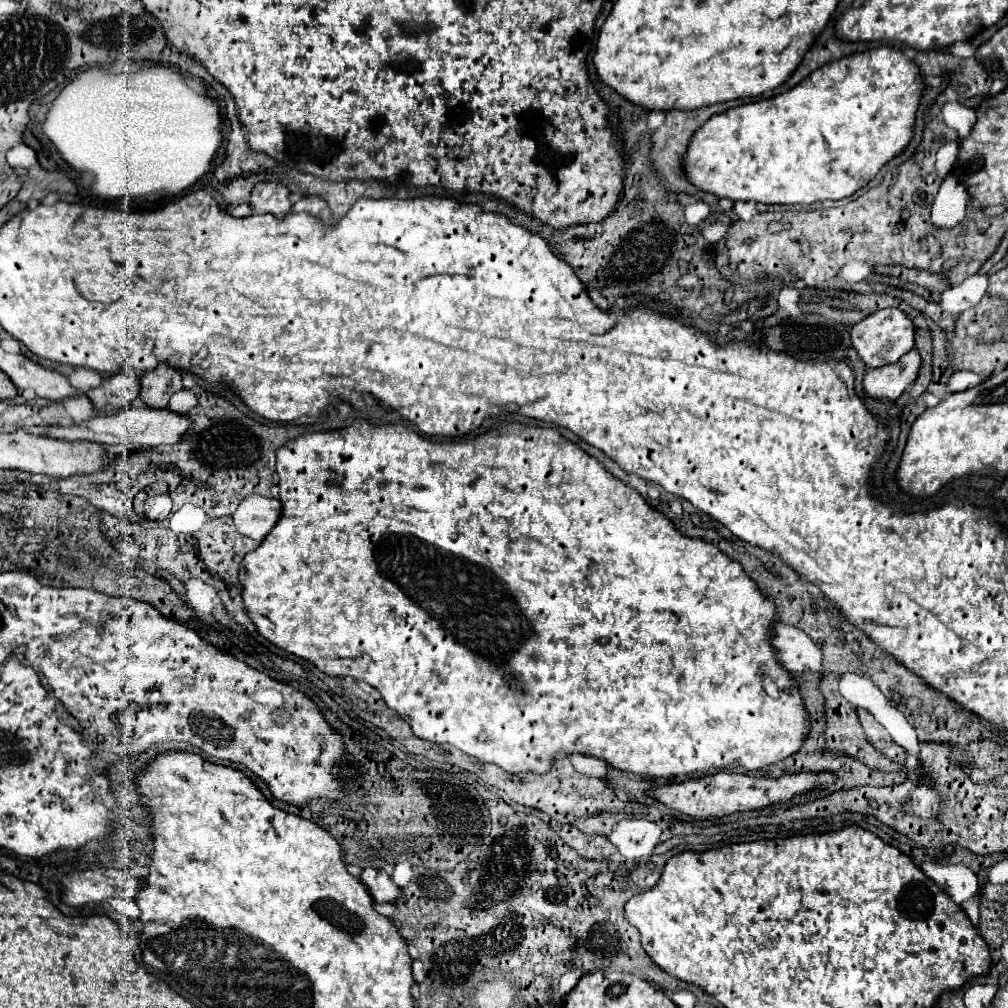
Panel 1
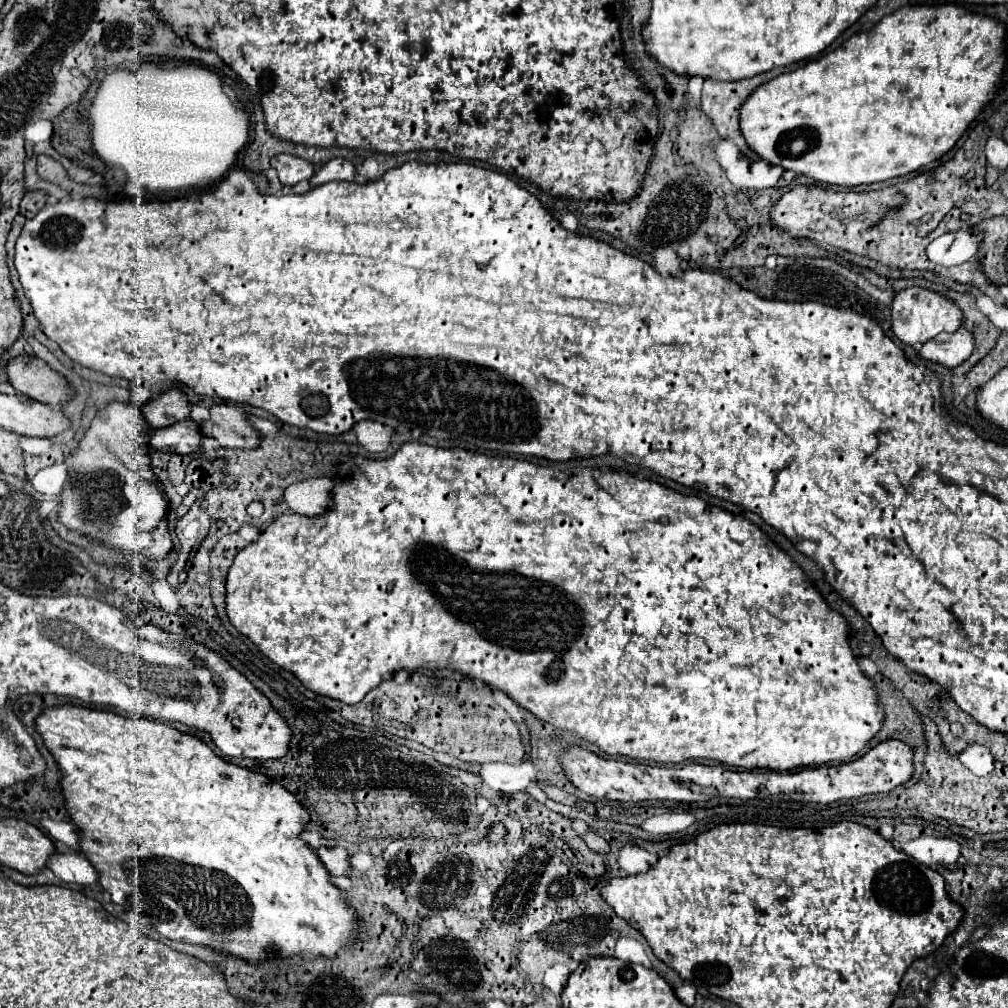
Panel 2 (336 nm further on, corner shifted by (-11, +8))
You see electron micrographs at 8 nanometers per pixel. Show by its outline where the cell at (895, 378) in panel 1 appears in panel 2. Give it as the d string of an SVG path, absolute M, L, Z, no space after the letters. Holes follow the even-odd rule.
M960 327L954 333L940 333L932 341L926 341L920 347L920 357L924 361L940 363L948 369L954 369L970 357L972 349L974 349L972 335L964 327Z

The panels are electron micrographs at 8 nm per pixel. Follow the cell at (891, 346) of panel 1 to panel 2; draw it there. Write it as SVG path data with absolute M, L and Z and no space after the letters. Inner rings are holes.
M910 287L910 289L896 293L890 311L892 311L892 331L894 331L894 335L904 345L910 345L910 347L916 347L918 343L922 345L922 343L934 339L942 331L952 333L962 323L962 313L952 301L948 301L946 297L942 297L934 291L920 289L920 287Z

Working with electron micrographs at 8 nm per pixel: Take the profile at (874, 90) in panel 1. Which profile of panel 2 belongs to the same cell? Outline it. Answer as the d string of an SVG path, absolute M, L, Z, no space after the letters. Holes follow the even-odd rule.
M944 3L944 5L916 5L916 7L902 7L896 13L884 17L880 23L876 23L870 31L858 33L850 37L842 47L836 51L806 63L804 67L798 67L794 71L782 73L774 77L772 81L760 85L742 105L740 109L740 129L748 143L748 147L770 165L778 165L786 171L792 171L796 175L812 177L814 181L828 183L828 185L842 185L842 187L854 187L854 185L866 185L866 183L880 183L892 177L900 177L906 173L912 173L920 169L922 165L928 165L936 159L940 159L946 151L950 151L956 141L962 137L966 127L974 121L974 117L982 111L982 107L994 99L996 89L1000 85L1000 77L1006 63L1006 31L1004 25L992 17L976 15L966 11L960 5Z

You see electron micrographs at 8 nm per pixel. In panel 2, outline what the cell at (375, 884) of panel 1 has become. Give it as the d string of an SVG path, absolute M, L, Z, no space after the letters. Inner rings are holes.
M320 847L320 849L316 849L316 853L318 853L320 861L326 865L326 869L330 871L330 875L334 875L334 877L350 875L350 869L352 869L350 855L344 847L332 847L332 849Z

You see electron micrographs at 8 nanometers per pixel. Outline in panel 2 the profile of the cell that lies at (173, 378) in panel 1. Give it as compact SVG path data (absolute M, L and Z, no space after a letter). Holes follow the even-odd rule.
M170 389L162 393L158 399L148 401L142 409L138 409L132 403L122 401L110 401L104 409L98 409L96 417L92 419L90 429L84 433L78 449L74 455L70 455L70 483L62 491L62 509L60 509L60 521L68 529L76 529L92 539L98 539L102 543L108 543L112 547L118 547L128 553L144 553L150 559L162 559L172 549L170 533L156 531L152 533L160 521L166 517L166 497L162 493L162 485L150 471L150 457L148 457L148 437L146 437L146 425L144 419L150 423L150 427L168 427L182 419L188 419L190 415L190 401L186 393L180 389Z

